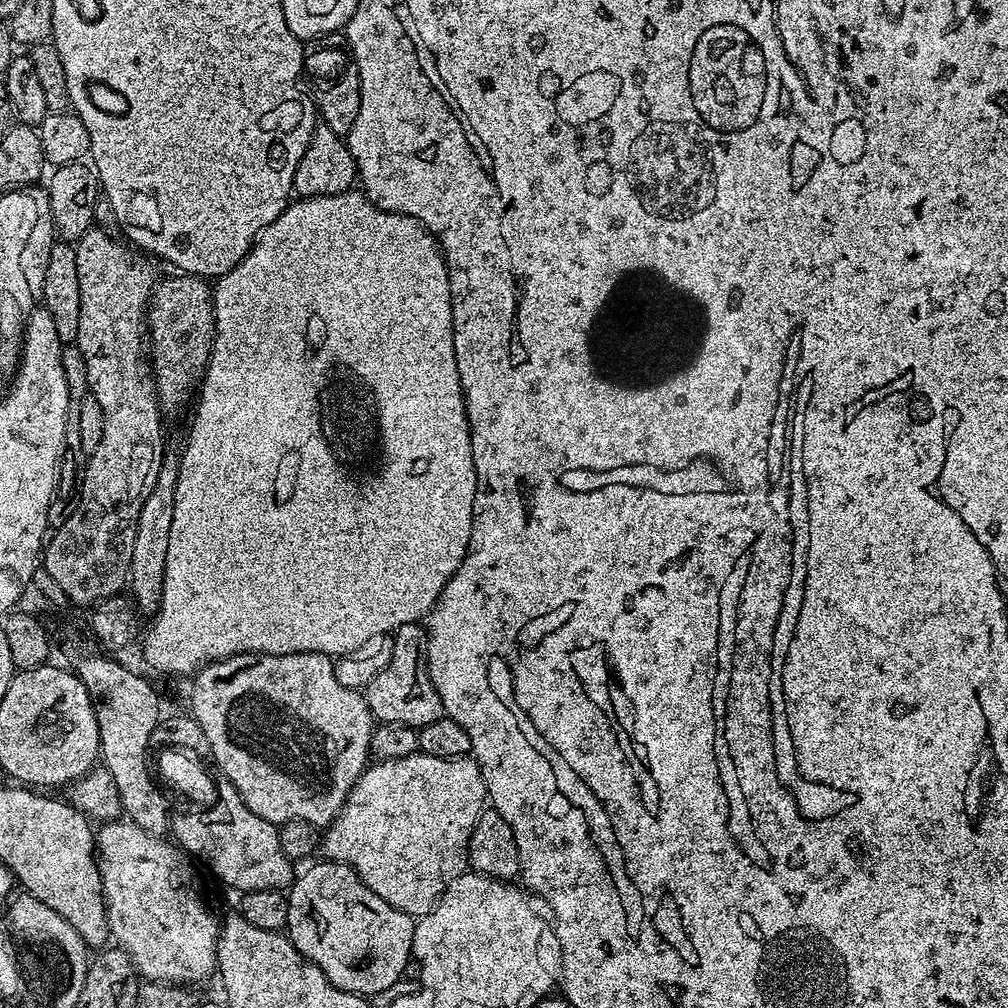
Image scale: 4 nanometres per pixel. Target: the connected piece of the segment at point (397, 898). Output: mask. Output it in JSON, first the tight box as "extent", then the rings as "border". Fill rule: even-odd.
{"extent":[322,751,486,918],"border":[[[422,751],[415,756],[369,763],[348,791],[342,810],[322,832],[322,852],[329,861],[350,866],[382,902],[390,902],[413,918],[425,916],[440,895],[468,868],[470,834],[486,807],[480,767],[468,756],[434,758]]]}

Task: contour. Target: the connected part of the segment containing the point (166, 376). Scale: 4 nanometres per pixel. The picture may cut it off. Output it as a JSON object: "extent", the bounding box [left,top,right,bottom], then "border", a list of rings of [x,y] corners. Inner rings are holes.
{"extent":[146,274,216,408],"border":[[[172,274],[169,280],[161,279],[152,290],[146,313],[146,348],[150,353],[150,371],[156,382],[156,395],[163,407],[180,408],[188,399],[193,399],[199,389],[208,359],[212,353],[212,338],[216,335],[216,317],[212,314],[213,289],[203,279],[187,274]]]}

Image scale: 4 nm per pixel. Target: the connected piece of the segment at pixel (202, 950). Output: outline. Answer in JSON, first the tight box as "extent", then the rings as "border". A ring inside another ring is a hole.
{"extent":[95,818,221,986],"border":[[[117,818],[111,822],[104,822],[99,825],[99,830],[95,833],[96,842],[96,863],[100,866],[100,881],[102,882],[102,890],[104,891],[104,906],[108,910],[108,930],[114,937],[115,943],[123,948],[131,958],[132,963],[136,965],[136,971],[145,981],[163,982],[165,984],[182,984],[185,986],[196,986],[199,980],[208,980],[217,975],[218,967],[216,965],[216,937],[220,934],[221,921],[216,920],[216,916],[210,909],[204,905],[204,900],[192,888],[184,885],[184,880],[178,873],[184,868],[184,860],[186,856],[183,851],[175,843],[169,842],[167,839],[159,836],[151,836],[148,832],[143,832],[138,825],[125,822],[123,819]]]}

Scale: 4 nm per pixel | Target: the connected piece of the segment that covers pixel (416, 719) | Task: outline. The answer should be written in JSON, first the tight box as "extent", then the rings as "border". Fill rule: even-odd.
{"extent":[366,623,444,730],"border":[[[423,623],[407,624],[392,636],[392,653],[386,670],[368,683],[366,695],[373,721],[380,724],[401,724],[417,730],[444,716],[444,707],[430,682],[426,663],[428,629]]]}

